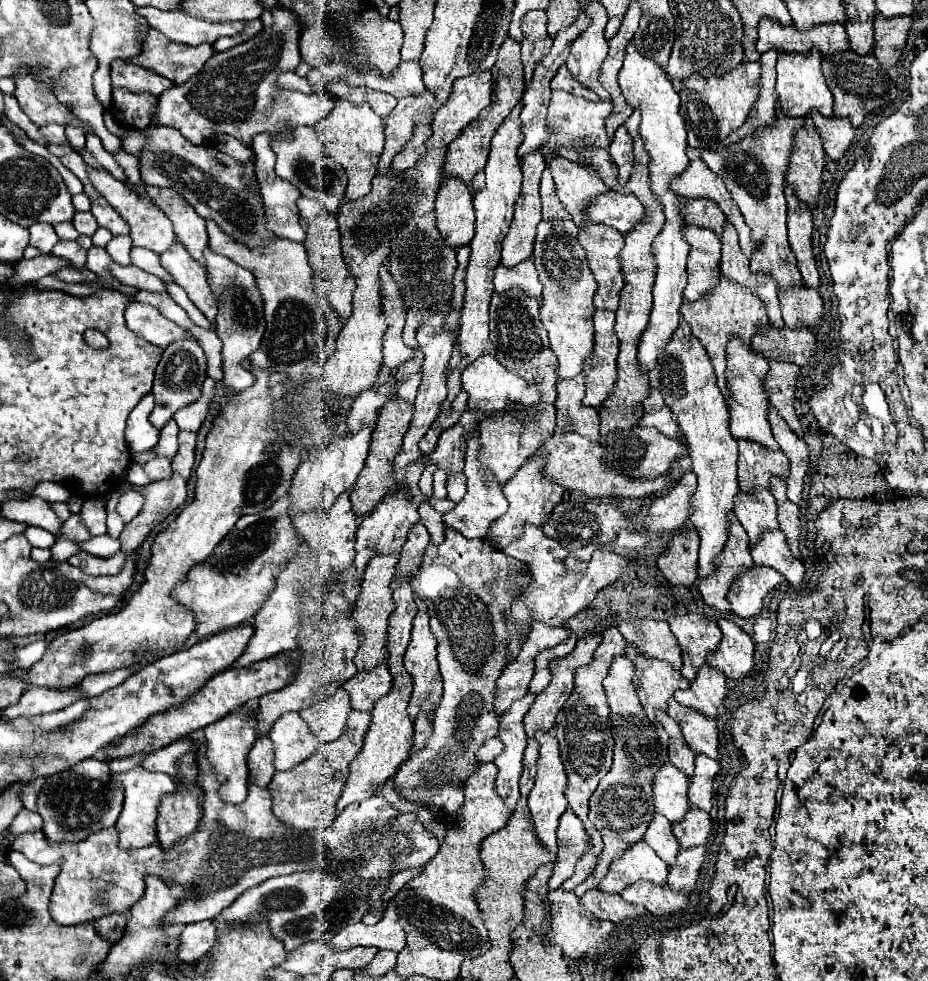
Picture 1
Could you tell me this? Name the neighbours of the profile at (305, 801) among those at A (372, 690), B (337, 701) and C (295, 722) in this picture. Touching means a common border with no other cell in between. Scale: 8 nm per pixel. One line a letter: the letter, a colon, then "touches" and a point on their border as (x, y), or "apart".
A: touches (361, 710)
B: touches (344, 728)
C: touches (301, 761)

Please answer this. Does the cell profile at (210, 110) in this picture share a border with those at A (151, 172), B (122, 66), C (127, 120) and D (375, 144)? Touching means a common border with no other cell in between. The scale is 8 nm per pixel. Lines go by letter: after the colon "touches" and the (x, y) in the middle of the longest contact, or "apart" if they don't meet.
A: touches (181, 133)
B: touches (165, 90)
C: touches (154, 110)
D: touches (326, 114)

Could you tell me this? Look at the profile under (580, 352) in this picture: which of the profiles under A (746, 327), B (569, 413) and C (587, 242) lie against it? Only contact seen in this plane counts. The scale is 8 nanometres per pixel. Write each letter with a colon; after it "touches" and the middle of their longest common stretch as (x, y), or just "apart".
A: apart
B: touches (570, 378)
C: touches (589, 267)

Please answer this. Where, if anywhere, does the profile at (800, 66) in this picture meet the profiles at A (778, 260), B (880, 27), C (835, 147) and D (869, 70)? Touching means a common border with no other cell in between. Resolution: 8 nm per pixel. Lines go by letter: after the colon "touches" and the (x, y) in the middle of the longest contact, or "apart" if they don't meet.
A: touches (786, 112)
B: apart
C: touches (820, 113)
D: touches (826, 84)

